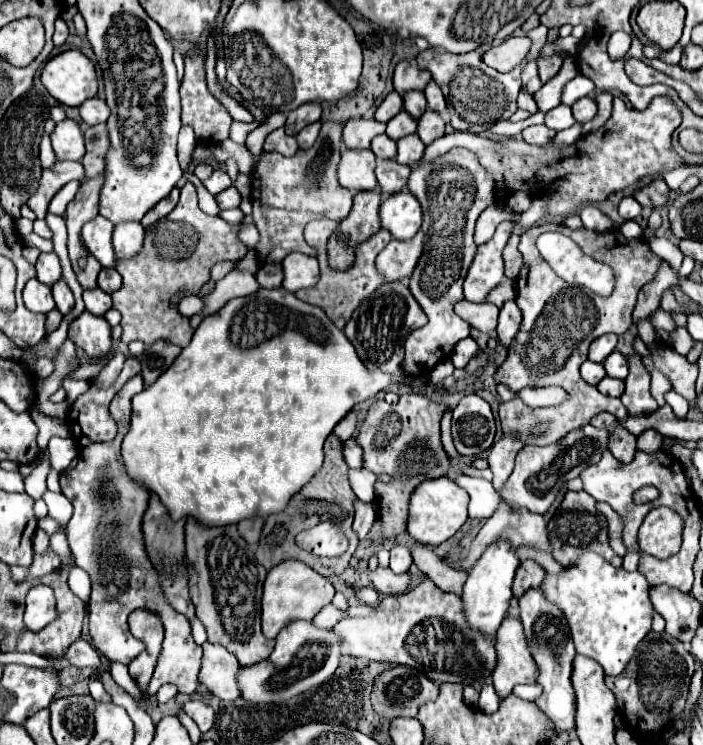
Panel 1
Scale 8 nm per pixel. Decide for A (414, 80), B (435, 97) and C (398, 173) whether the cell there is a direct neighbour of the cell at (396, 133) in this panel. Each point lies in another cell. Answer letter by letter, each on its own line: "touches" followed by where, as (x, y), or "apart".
A: apart
B: apart
C: apart

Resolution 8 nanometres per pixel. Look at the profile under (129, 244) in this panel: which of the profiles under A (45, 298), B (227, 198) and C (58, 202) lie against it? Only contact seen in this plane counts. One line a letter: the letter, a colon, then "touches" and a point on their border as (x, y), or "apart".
A: apart
B: apart
C: apart

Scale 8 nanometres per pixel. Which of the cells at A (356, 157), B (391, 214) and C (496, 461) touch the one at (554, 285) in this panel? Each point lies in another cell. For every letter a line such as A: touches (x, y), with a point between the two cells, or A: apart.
A: apart
B: apart
C: touches (517, 434)

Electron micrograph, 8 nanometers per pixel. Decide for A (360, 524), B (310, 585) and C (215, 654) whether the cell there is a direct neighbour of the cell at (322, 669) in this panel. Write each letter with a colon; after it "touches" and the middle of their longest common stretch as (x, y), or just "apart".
A: apart
B: touches (289, 623)
C: touches (238, 682)

